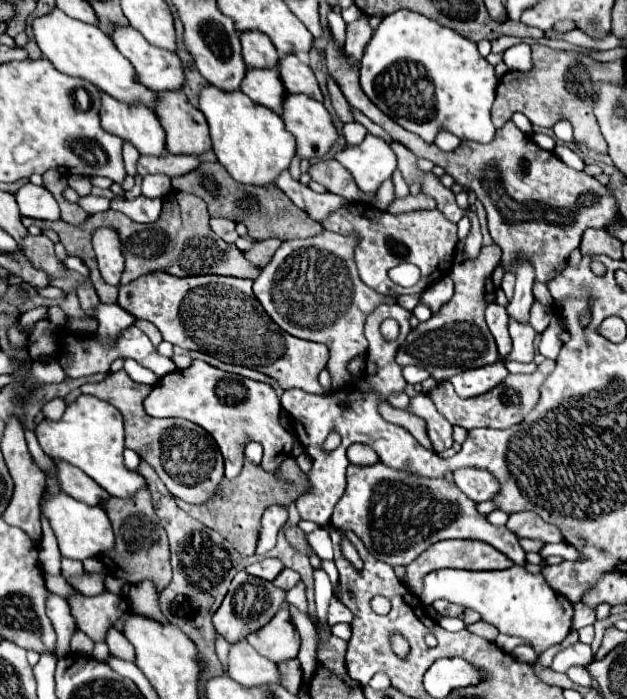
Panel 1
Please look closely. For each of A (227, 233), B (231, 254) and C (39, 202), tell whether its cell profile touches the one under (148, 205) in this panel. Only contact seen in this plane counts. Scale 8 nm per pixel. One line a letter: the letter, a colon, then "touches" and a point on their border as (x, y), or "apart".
A: apart
B: touches (134, 220)
C: apart

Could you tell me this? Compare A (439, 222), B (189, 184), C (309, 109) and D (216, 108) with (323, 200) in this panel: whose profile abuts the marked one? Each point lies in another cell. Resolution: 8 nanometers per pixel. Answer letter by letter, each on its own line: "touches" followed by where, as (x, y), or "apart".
A: touches (333, 211)
B: touches (296, 204)
C: touches (292, 176)
D: touches (279, 174)

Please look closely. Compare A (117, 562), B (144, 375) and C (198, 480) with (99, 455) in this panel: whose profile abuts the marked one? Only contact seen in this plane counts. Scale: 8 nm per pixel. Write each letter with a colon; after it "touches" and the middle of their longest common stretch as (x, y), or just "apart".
A: touches (127, 497)
B: apart
C: touches (115, 408)

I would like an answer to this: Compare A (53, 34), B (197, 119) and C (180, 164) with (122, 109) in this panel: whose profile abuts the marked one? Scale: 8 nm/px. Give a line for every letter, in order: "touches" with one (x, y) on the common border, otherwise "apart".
A: touches (123, 101)
B: touches (161, 128)
C: touches (153, 155)

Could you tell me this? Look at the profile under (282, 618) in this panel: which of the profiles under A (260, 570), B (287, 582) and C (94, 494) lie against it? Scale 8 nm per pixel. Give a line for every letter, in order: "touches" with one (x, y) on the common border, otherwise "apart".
A: apart
B: apart
C: apart

